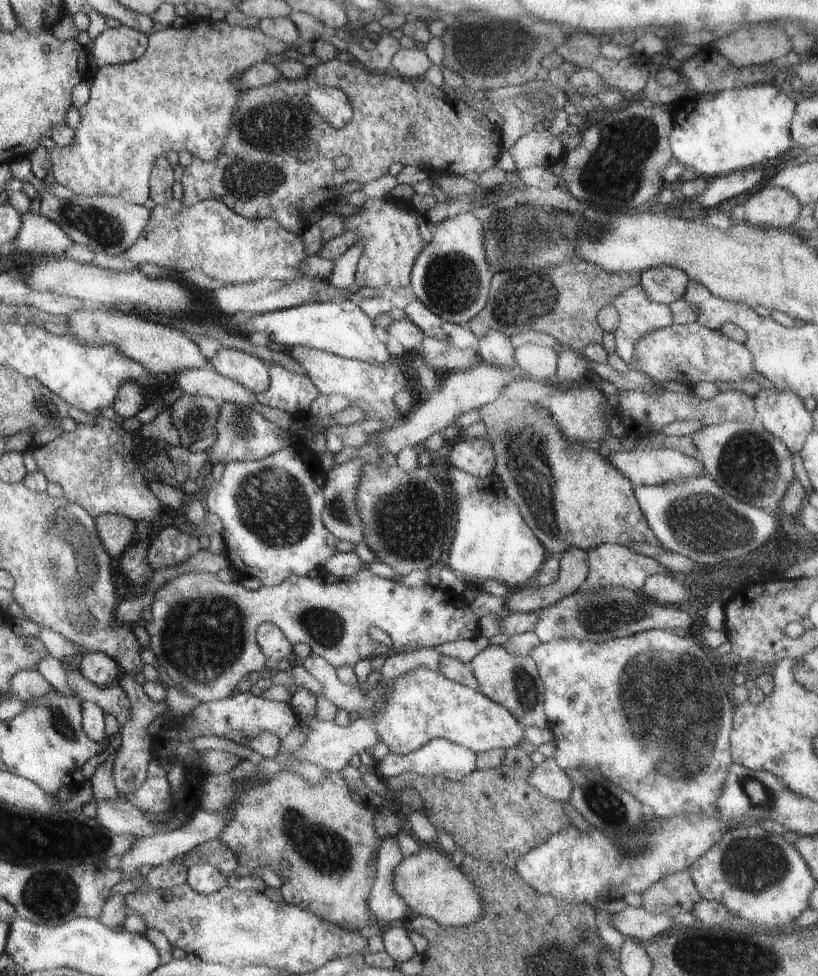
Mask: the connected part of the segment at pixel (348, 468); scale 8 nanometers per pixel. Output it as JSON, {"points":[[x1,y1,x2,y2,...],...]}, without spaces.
{"points":[[359,458,347,460,343,464,337,464,333,470,325,474,325,486,323,486,323,498,325,498,325,506,321,510,323,526,331,532,333,538,337,538,337,542,353,542,355,546,363,542,363,522,359,518,355,504,355,494,361,474,363,474,363,462]]}

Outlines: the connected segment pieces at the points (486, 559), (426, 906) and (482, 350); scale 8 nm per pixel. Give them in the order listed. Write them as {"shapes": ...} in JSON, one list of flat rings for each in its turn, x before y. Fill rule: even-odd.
{"shapes":[[[451,466,443,476,451,480,457,506,455,534,451,540,451,572,463,582,473,578,473,582,497,580,501,584,507,584,507,588,525,586,527,578,537,574,539,566,545,562,547,552,531,528,523,522,519,510,515,508,515,502,507,498,501,480,495,474,477,478]],[[421,846,417,854,403,858,393,870,391,882,395,894,405,900,409,914,435,920,441,928,467,926,477,922,483,914,477,886,461,872,461,866,455,868,451,864,451,856,447,856,439,846]],[[487,332,479,338,479,346,475,350,481,362,497,366,497,368,513,368,515,366,515,348,509,338,501,332]]]}

